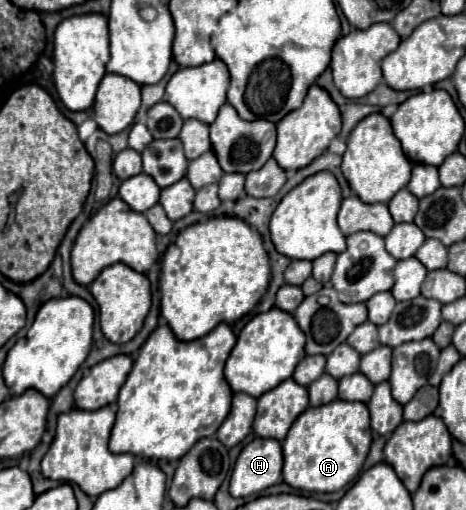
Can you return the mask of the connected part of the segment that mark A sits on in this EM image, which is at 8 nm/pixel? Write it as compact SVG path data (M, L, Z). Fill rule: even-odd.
M333 400L317 408L311 406L295 420L283 440L283 480L305 492L337 492L359 476L369 446L369 410L363 402Z

